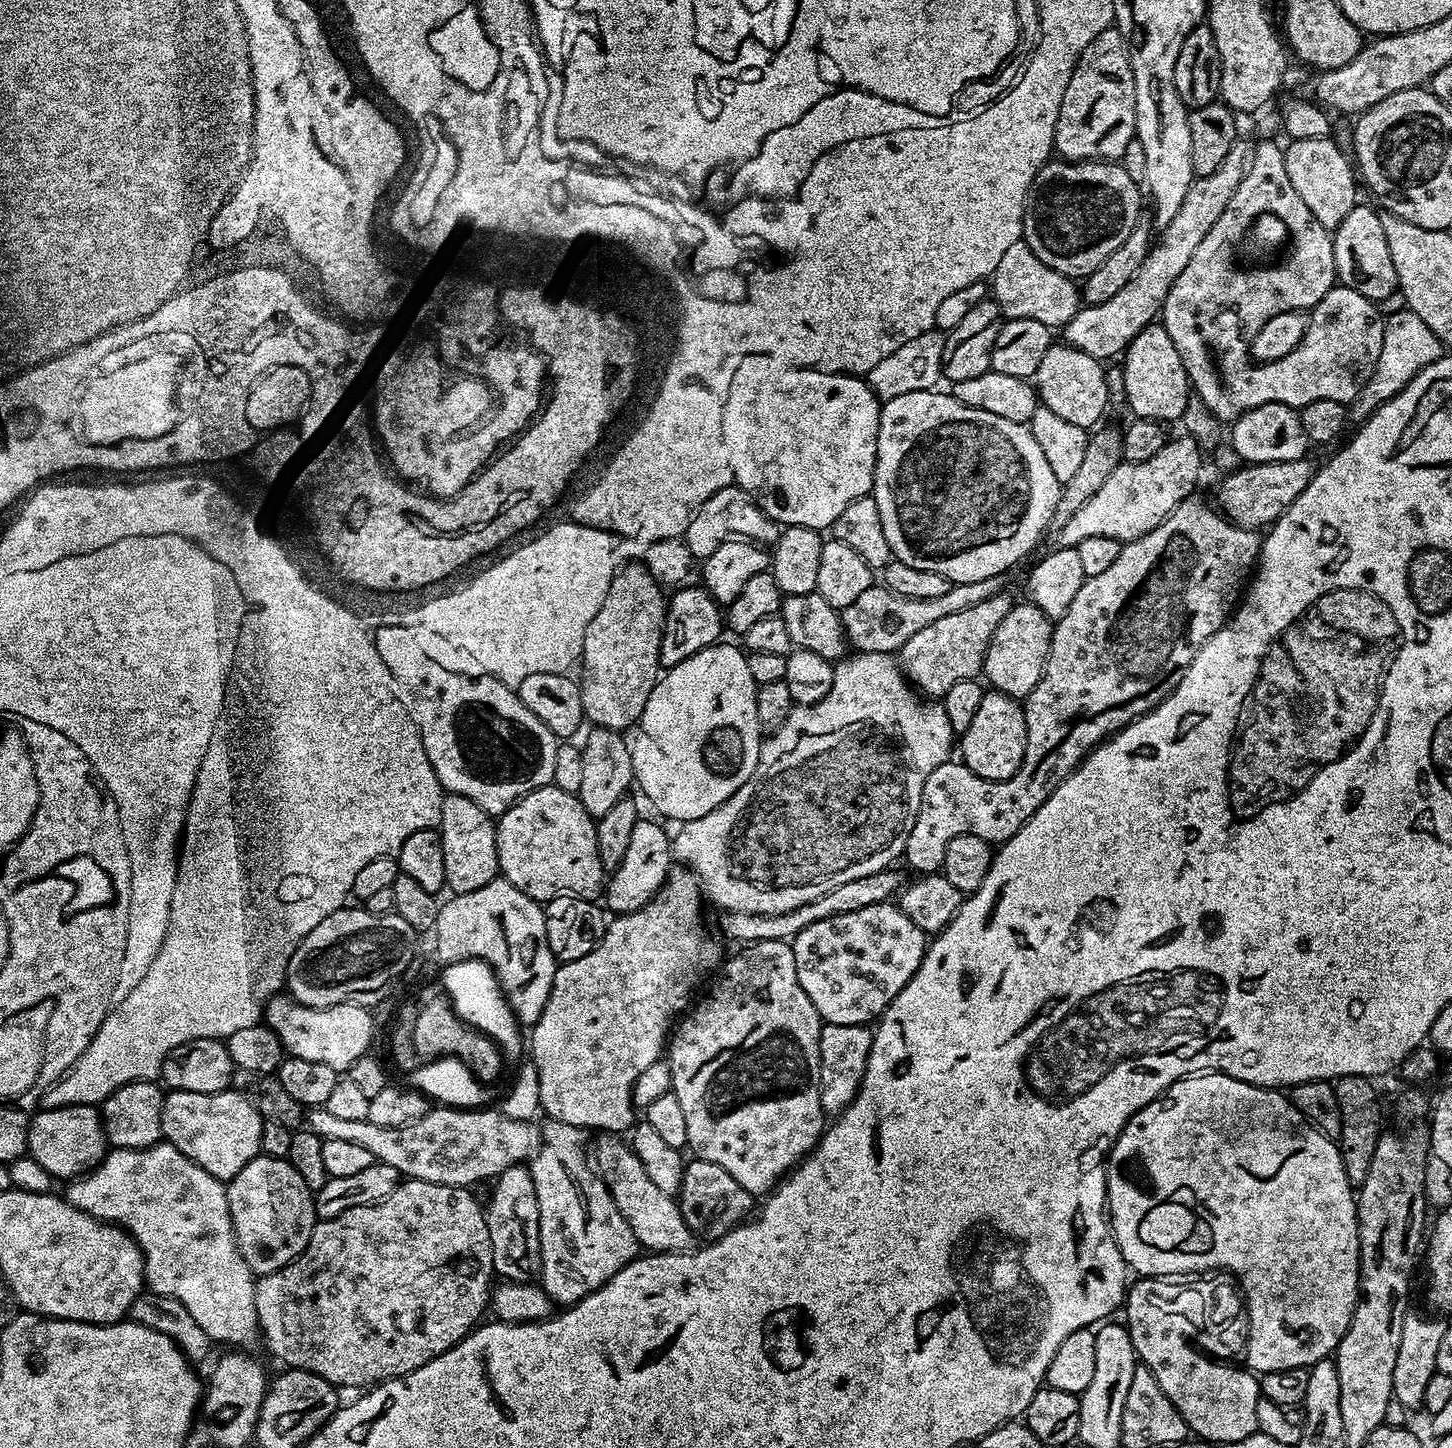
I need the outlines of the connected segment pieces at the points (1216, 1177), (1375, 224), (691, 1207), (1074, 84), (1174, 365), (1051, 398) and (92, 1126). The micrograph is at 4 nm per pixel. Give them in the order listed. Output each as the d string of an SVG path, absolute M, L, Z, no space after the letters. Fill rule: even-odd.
M1206 1071L1184 1076L1169 1086L1158 1099L1142 1106L1142 1110L1138 1110L1132 1116L1134 1122L1128 1122L1128 1124L1134 1132L1130 1134L1140 1136L1144 1140L1146 1162L1148 1166L1156 1166L1156 1168L1150 1168L1150 1174L1156 1182L1158 1198L1174 1196L1178 1200L1156 1200L1154 1210L1130 1210L1130 1190L1134 1188L1126 1184L1108 1186L1106 1211L1112 1225L1112 1237L1118 1242L1122 1250L1122 1258L1128 1263L1129 1269L1133 1273L1140 1272L1136 1274L1144 1278L1160 1278L1168 1275L1174 1278L1184 1278L1189 1274L1204 1274L1209 1270L1223 1270L1235 1277L1248 1309L1246 1364L1253 1373L1263 1374L1291 1368L1308 1368L1317 1364L1319 1360L1331 1357L1350 1326L1356 1309L1356 1297L1360 1295L1360 1227L1356 1221L1356 1196L1354 1186L1348 1181L1337 1141L1325 1136L1319 1128L1312 1127L1311 1122L1293 1106L1291 1099L1283 1091L1259 1088L1256 1084L1242 1082L1224 1072ZM1178 1180L1190 1182L1188 1202L1184 1202L1186 1192L1178 1190L1182 1188ZM1152 1216L1160 1216L1160 1220L1152 1222Z
M1357 202L1350 214L1346 214L1346 218L1342 218L1340 225L1331 233L1337 281L1373 302L1384 300L1398 288L1380 215L1379 211L1367 208L1364 202Z
M692 1158L684 1165L684 1177L680 1183L678 1203L680 1213L687 1224L693 1226L700 1223L704 1232L709 1232L709 1237L720 1239L737 1224L743 1223L749 1213L751 1215L756 1206L755 1195L734 1179L728 1171L722 1169L717 1163L709 1160Z
M1113 26L1102 30L1102 34L1082 50L1074 74L1070 74L1070 86L1066 86L1062 110L1058 110L1054 148L1065 160L1116 162L1135 139L1136 91L1128 43L1120 29Z
M1163 323L1147 324L1128 343L1122 353L1122 367L1124 399L1127 407L1132 407L1133 417L1157 422L1179 421L1183 417L1190 395L1188 375L1182 362L1182 354L1178 354L1174 342L1170 342L1170 334L1164 329Z
M1063 342L1053 343L1052 348L1046 350L1034 377L1034 387L1039 403L1043 407L1054 410L1054 414L1058 414L1058 418L1066 418L1066 422L1074 422L1074 426L1082 426L1086 430L1095 429L1103 421L1100 419L1103 418L1104 411L1110 408L1105 365L1099 360L1090 358L1090 354L1072 348Z
M95 1103L90 1105L68 1105L37 1111L28 1130L27 1155L32 1156L57 1181L71 1182L91 1172L104 1161L110 1145L104 1133L104 1117Z

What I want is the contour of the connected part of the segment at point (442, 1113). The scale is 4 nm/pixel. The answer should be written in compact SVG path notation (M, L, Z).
M436 1106L422 1118L401 1128L395 1128L394 1126L374 1126L368 1119L353 1122L334 1118L334 1114L330 1114L330 1110L324 1107L309 1107L306 1112L306 1128L307 1131L318 1134L321 1140L339 1138L345 1142L355 1142L358 1146L366 1146L366 1150L370 1150L373 1161L386 1166L394 1166L394 1170L398 1170L401 1177L409 1180L434 1182L451 1188L468 1188L479 1180L491 1181L510 1166L531 1161L542 1143L541 1129L535 1123L515 1120L505 1116L503 1111L496 1109L495 1112L493 1108L488 1106L483 1110L465 1110L457 1107Z

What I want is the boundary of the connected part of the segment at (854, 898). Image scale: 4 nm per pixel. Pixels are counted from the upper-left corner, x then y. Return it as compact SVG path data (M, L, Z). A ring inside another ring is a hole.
M889 866L874 874L866 874L866 878L854 878L851 882L842 882L842 886L834 886L822 898L814 898L814 902L806 902L806 906L798 906L786 914L750 914L749 912L725 911L720 920L720 928L724 931L723 939L737 940L740 946L757 944L758 942L774 942L775 940L792 941L806 926L814 926L814 922L822 922L822 918L834 918L838 914L850 914L850 910L862 910L862 906L889 903L904 888L906 880L896 873L895 867Z

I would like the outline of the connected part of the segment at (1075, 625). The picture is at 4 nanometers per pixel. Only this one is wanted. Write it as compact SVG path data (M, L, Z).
M1189 498L1182 501L1161 524L1154 526L1154 530L1142 534L1142 538L1127 541L1110 567L1102 570L1102 574L1094 574L1085 579L1082 590L1078 590L1078 594L1074 594L1074 602L1070 602L1066 614L1055 621L1052 630L1052 645L1048 651L1048 661L1044 667L1044 673L1038 686L1034 686L1034 690L1022 704L1028 741L1024 751L1024 760L1021 762L1019 770L1009 780L987 780L978 774L969 772L962 762L956 762L956 764L949 762L935 768L930 774L930 778L926 778L926 786L922 786L922 802L918 810L918 818L914 822L914 830L910 830L910 838L904 847L903 859L908 860L909 866L916 871L914 873L939 873L943 866L943 856L946 854L947 844L958 835L977 835L978 838L988 841L992 846L999 846L1014 834L1018 834L1018 830L1038 810L1038 806L1042 806L1046 802L1046 798L1050 798L1052 791L1084 761L1085 756L1093 748L1103 744L1107 737L1119 732L1138 717L1145 716L1153 706L1159 704L1165 696L1170 695L1176 689L1178 682L1182 682L1184 672L1190 666L1190 662L1194 662L1194 654L1198 654L1201 646L1206 644L1221 626L1228 623L1241 599L1242 589L1260 559L1262 536L1259 531L1233 524L1211 503L1203 504L1202 501L1196 499Z

